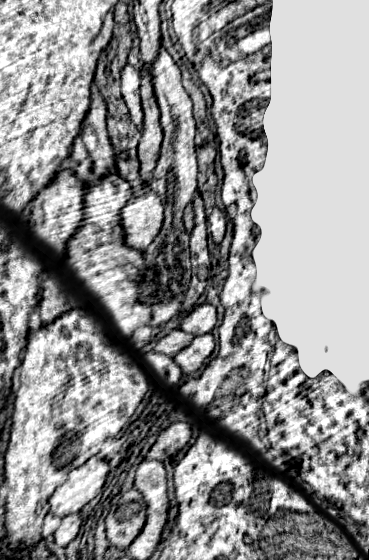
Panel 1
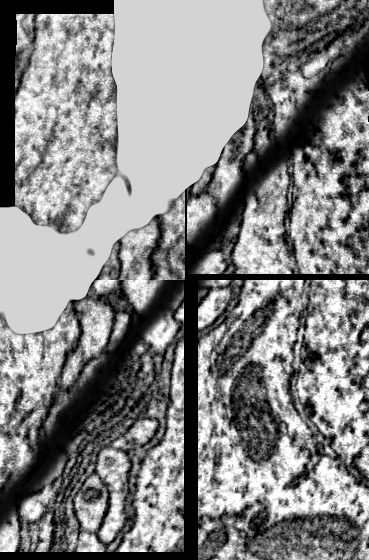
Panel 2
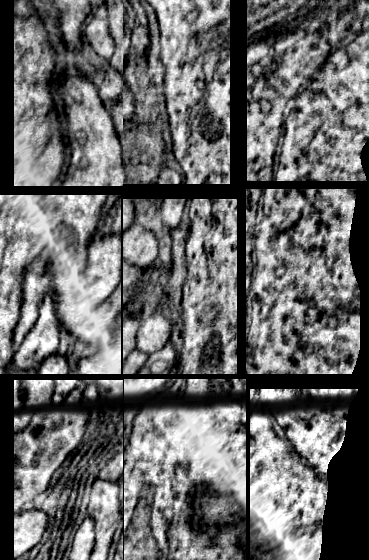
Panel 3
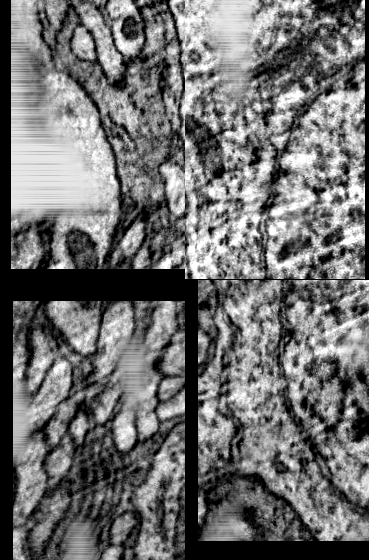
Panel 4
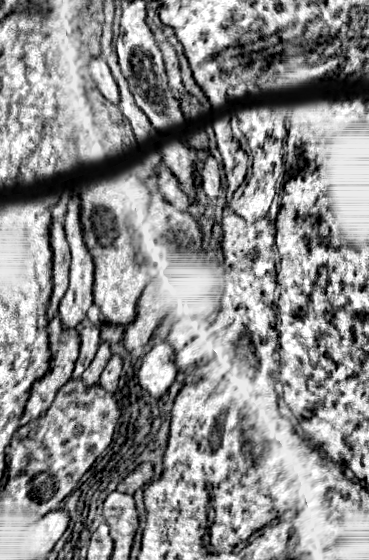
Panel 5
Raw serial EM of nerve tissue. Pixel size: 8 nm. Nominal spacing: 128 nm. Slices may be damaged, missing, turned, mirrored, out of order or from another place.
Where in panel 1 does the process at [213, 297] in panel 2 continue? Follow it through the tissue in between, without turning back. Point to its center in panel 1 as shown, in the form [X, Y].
[192, 358]

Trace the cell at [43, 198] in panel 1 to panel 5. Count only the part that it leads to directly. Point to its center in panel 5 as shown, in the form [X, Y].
[75, 307]

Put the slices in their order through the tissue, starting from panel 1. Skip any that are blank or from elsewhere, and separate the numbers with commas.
1, 2, 5, 3, 4

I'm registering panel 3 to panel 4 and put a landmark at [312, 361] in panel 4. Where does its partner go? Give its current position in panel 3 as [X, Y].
[278, 366]

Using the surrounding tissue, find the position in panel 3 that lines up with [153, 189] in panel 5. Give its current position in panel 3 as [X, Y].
[130, 237]

